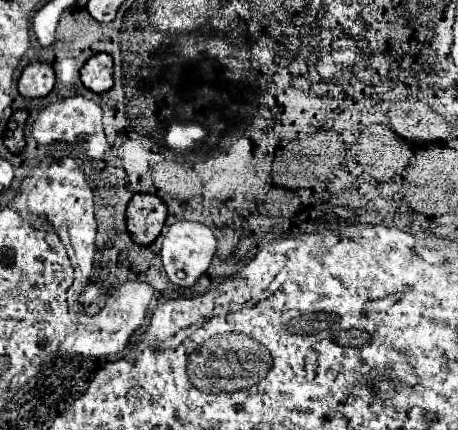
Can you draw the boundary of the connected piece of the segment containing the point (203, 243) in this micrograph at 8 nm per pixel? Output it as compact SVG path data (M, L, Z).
M189 220L175 222L167 230L167 234L163 238L163 246L161 246L161 260L163 260L165 274L177 286L185 286L185 288L193 286L197 282L197 278L209 268L213 254L215 254L215 246L217 246L217 238L213 236L209 226L205 226L201 222L189 222Z

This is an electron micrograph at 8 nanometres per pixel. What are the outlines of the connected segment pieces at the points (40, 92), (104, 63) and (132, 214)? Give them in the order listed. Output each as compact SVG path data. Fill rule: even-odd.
M35 60L29 66L25 66L19 78L19 92L25 98L41 98L51 92L53 82L55 82L55 72L51 64Z
M107 52L93 54L81 68L81 82L93 92L105 92L113 86L113 58Z
M135 194L127 206L127 230L131 238L147 246L159 234L167 218L167 206L153 194Z

